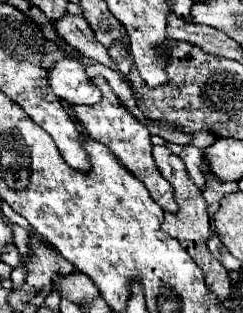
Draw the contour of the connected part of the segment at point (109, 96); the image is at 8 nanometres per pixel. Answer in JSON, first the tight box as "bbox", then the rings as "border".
{"bbox":[72,76,176,212],"border":[[[100,76],[92,78],[92,82],[100,88],[102,92],[102,100],[98,104],[92,106],[72,106],[74,110],[74,118],[84,126],[86,134],[104,144],[116,158],[118,162],[126,164],[126,168],[148,188],[150,196],[168,212],[176,212],[176,200],[174,200],[174,188],[170,188],[170,184],[162,178],[162,174],[158,172],[154,158],[152,158],[152,142],[150,142],[150,132],[144,124],[140,124],[116,98],[116,94],[110,90],[108,82]]]}

